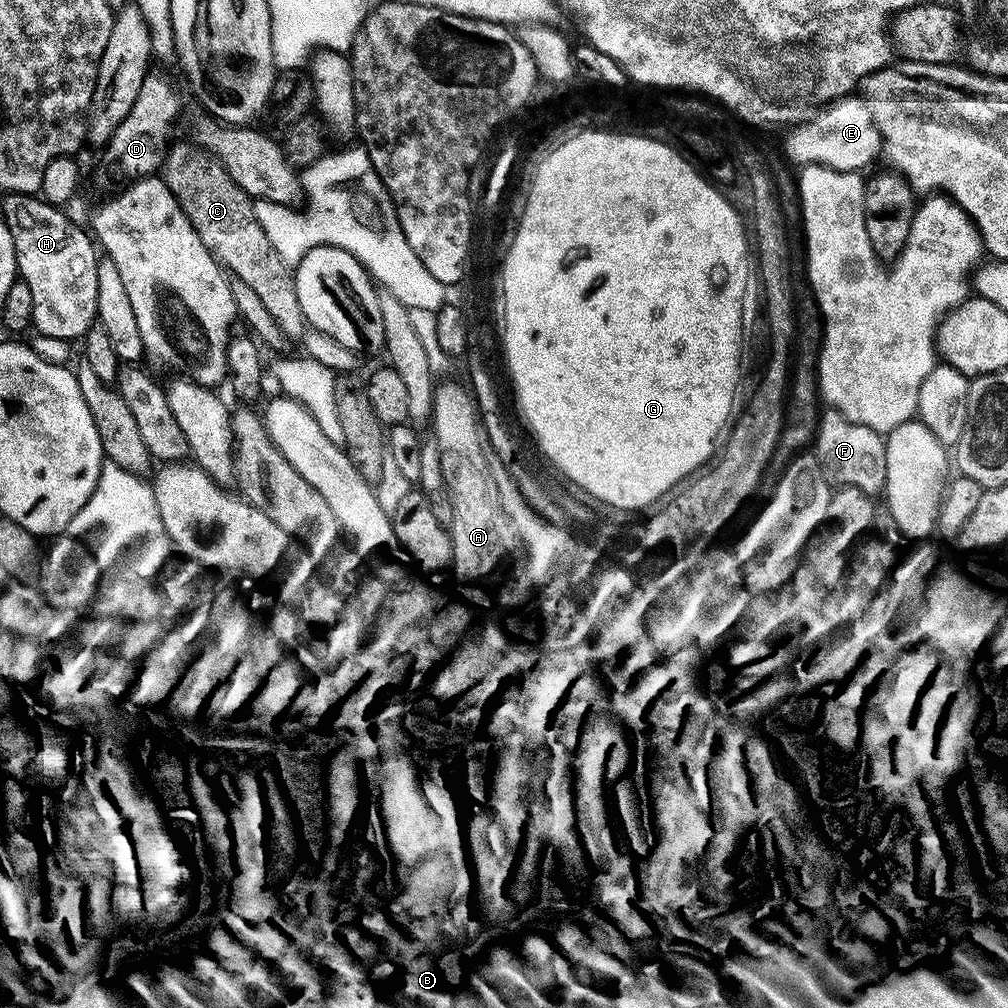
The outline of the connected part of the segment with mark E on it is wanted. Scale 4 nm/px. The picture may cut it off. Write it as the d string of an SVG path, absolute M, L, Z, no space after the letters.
M860 94L844 96L819 109L816 115L789 132L792 133L784 140L784 152L796 166L821 164L839 172L860 172L882 152L880 127L876 125L868 101Z

